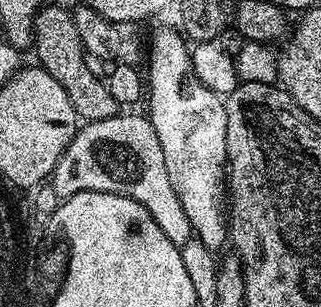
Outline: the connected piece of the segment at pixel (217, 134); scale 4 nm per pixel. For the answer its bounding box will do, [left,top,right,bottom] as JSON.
[145,29,229,252]

